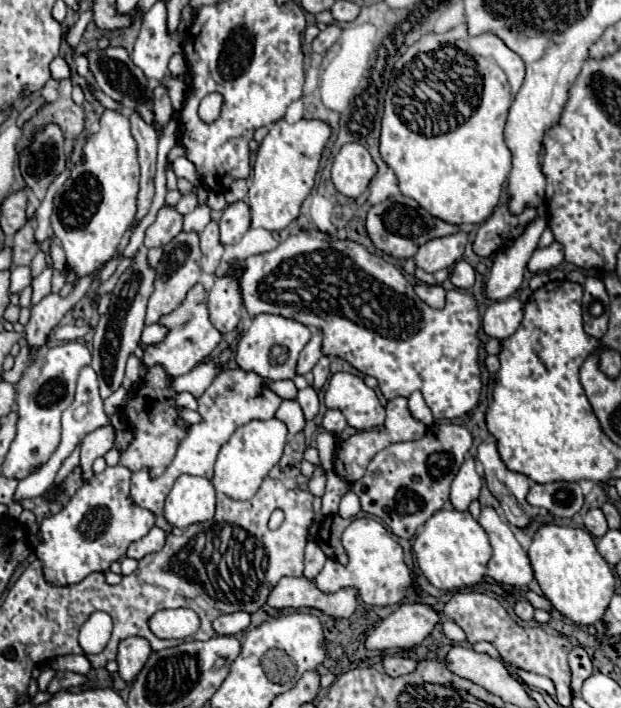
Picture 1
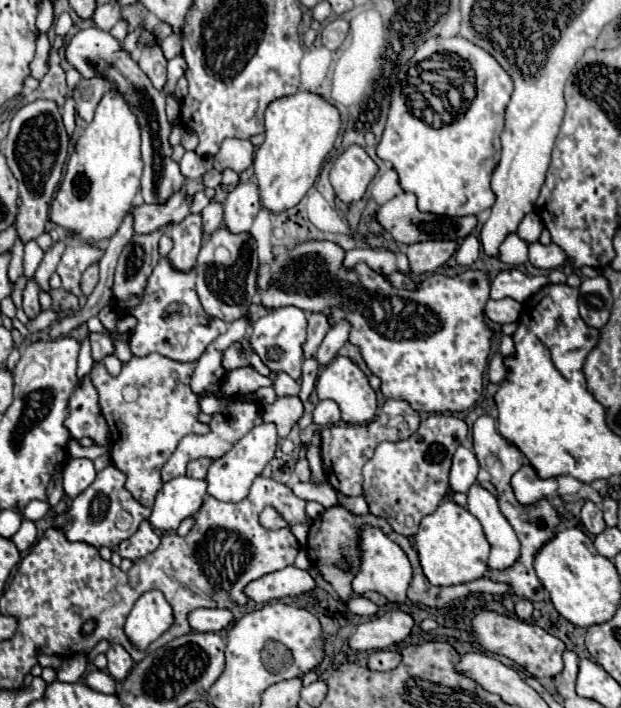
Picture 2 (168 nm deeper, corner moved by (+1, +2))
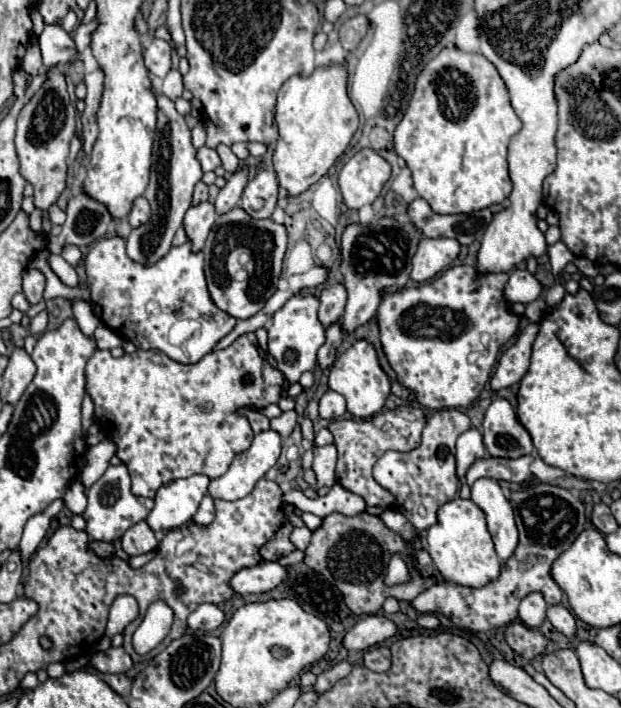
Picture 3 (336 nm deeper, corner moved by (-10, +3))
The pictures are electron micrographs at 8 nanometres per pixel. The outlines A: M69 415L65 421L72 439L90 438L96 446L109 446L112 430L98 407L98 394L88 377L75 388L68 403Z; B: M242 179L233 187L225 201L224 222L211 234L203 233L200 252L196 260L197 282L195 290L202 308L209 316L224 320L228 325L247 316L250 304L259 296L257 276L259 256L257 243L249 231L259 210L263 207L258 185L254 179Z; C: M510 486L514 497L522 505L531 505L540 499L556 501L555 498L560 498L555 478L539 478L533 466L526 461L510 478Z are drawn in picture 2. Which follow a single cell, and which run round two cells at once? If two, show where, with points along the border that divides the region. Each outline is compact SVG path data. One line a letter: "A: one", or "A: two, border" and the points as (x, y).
A: one
B: two, border (223, 225), (234, 233), (248, 232)
C: one

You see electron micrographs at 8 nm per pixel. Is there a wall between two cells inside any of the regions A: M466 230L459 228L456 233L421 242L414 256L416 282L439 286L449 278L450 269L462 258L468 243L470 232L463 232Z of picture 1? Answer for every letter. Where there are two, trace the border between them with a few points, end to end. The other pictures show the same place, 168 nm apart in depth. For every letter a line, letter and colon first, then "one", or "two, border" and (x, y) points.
A: two, border (417, 267), (430, 272), (441, 268), (449, 269)

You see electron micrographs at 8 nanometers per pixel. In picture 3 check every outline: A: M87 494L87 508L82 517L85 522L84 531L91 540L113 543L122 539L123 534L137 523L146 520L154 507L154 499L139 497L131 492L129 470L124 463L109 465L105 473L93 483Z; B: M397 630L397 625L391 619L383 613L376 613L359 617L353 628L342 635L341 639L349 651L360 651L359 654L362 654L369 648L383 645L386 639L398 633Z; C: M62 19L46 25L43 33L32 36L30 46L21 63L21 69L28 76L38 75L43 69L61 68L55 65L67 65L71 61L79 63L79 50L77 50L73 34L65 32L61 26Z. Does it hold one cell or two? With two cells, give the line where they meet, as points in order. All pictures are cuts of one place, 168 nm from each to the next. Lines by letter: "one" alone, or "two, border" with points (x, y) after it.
A: one
B: one
C: two, border (38, 36), (37, 39), (44, 68)

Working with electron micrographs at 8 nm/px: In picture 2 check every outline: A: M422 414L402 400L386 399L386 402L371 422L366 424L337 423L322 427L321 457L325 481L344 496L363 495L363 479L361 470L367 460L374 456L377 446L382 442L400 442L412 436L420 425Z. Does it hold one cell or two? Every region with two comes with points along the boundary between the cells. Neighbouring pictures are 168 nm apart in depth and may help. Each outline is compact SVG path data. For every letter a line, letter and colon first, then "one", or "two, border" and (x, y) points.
A: one

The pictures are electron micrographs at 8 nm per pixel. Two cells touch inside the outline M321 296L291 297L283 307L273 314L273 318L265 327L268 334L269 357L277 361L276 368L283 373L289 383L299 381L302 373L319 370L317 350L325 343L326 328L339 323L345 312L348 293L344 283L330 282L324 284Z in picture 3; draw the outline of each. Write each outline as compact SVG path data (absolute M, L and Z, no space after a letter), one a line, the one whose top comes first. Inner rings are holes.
M330 282L324 284L320 295L318 298L320 302L318 319L324 328L328 328L334 323L339 323L342 319L347 304L348 293L344 283Z
M316 296L291 297L273 314L273 318L265 327L268 334L269 357L276 359L277 370L283 373L289 383L299 381L302 373L306 371L319 370L316 359L317 350L326 339L326 328L318 319L319 306L320 302Z

